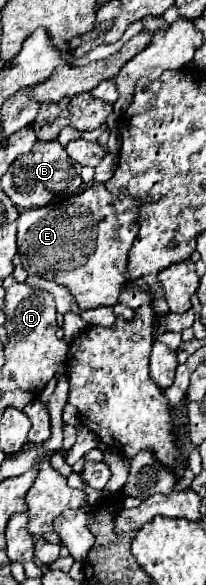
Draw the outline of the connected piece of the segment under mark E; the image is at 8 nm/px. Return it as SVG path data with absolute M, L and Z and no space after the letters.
M93 182L87 190L69 196L63 202L47 204L45 208L23 210L17 218L17 254L21 266L39 278L55 280L65 286L81 310L97 306L115 306L117 296L125 284L125 264L127 252L139 232L137 204L129 196L113 196L103 184Z

